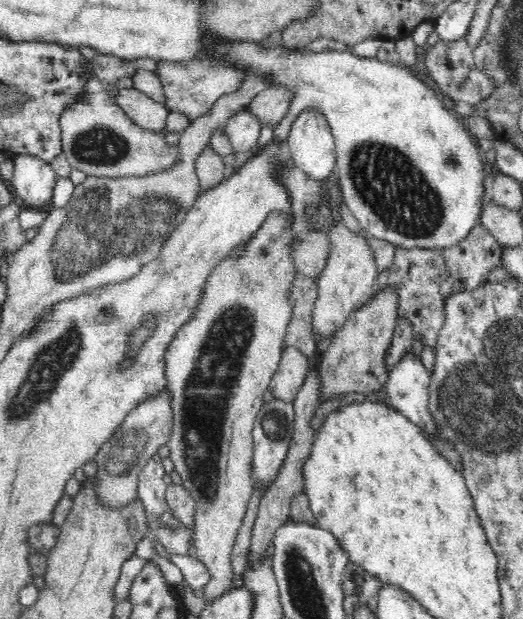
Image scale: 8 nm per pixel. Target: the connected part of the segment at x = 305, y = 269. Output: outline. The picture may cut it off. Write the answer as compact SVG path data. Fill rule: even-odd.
M312 232L304 234L304 245L296 250L296 265L302 276L318 281L326 269L330 258L330 246L326 241L326 234Z

